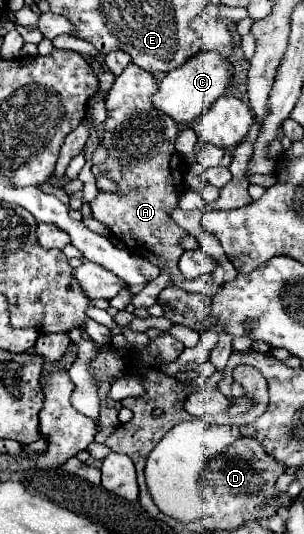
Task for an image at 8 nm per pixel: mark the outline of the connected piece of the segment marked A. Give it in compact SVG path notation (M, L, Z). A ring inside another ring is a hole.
M132 63L116 77L106 97L108 119L104 121L104 145L108 149L108 161L104 167L92 167L92 173L106 175L116 181L122 195L100 191L100 195L90 203L92 217L108 225L112 235L126 243L128 251L154 261L154 265L160 265L160 277L132 297L131 303L136 308L145 309L157 302L162 287L168 285L168 281L176 281L176 285L184 287L186 291L208 297L214 297L222 287L210 274L192 281L180 281L176 263L184 249L178 241L188 233L168 217L168 211L178 205L178 197L184 191L186 165L180 163L182 157L174 149L174 141L180 129L176 129L176 125L168 121L168 117L158 115L154 105L150 103L150 97L152 93L156 93L156 89L158 83L154 75L148 75L144 69Z

